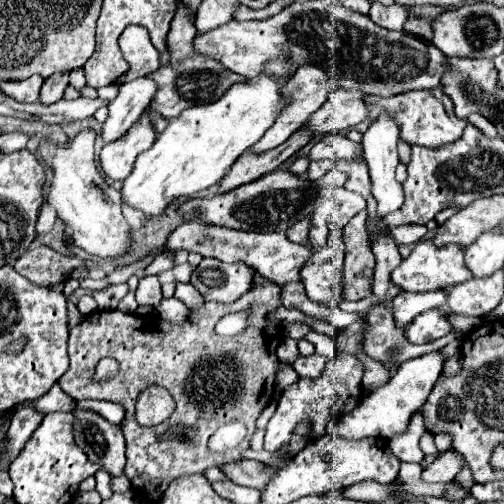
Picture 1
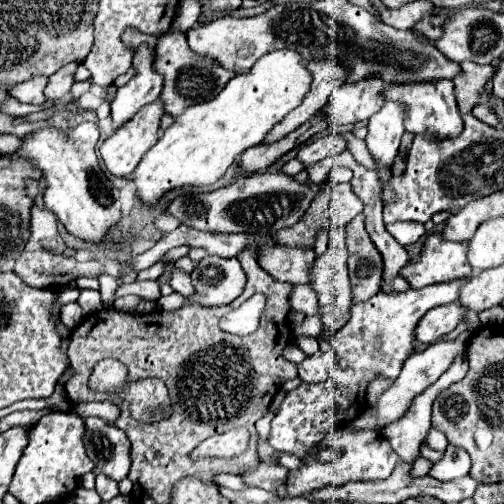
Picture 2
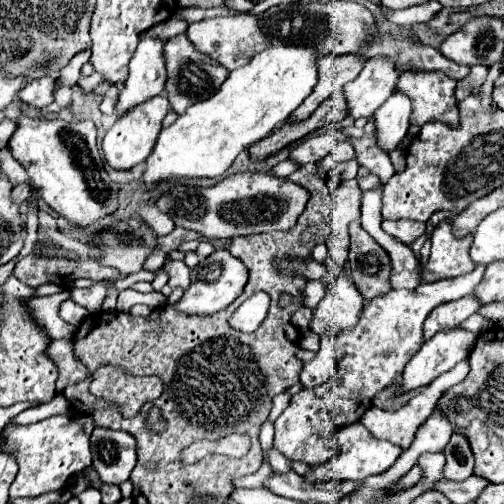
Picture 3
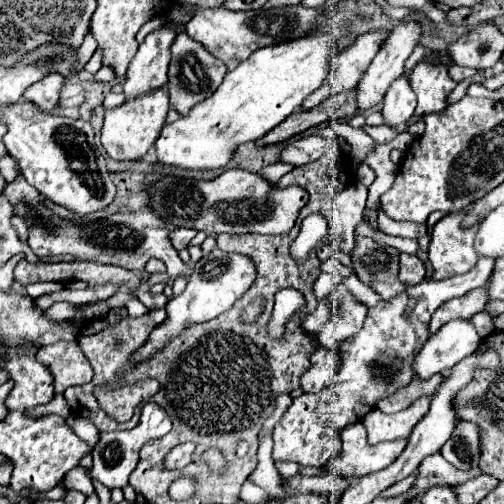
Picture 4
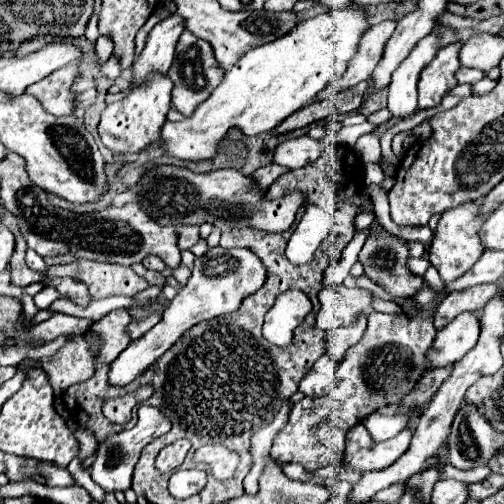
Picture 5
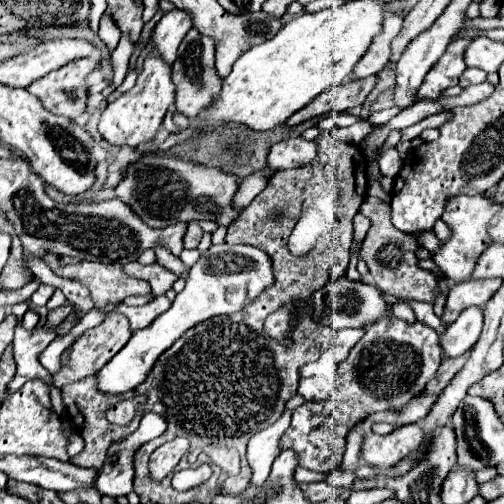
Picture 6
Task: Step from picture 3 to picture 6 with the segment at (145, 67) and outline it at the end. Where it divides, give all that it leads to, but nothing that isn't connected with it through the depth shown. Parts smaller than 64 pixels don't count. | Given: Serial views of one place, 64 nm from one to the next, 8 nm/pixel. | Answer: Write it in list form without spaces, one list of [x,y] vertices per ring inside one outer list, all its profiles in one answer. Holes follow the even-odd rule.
[[[180,8],[166,12],[162,20],[156,24],[152,42],[154,42],[154,48],[160,50],[160,56],[164,56],[168,64],[176,60],[178,46],[190,28],[192,28],[192,16],[190,12],[180,10]]]

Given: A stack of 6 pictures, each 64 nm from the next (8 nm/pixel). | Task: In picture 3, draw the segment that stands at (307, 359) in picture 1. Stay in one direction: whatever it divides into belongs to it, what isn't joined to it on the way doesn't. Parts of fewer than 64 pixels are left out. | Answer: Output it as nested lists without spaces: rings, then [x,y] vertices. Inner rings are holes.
[[[322,338],[322,346],[316,352],[312,362],[306,362],[300,374],[300,382],[304,388],[316,388],[326,384],[336,374],[336,360],[334,360],[334,344],[332,340]]]

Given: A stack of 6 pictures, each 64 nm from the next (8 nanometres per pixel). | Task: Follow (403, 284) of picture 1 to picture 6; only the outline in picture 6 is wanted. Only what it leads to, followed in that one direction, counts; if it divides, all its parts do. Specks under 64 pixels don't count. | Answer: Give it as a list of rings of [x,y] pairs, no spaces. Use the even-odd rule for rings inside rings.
[[[478,194],[478,196],[450,196],[448,204],[444,208],[442,220],[452,228],[452,238],[442,244],[442,248],[434,254],[434,262],[440,266],[440,270],[454,282],[462,282],[470,278],[470,274],[476,268],[476,262],[484,248],[492,244],[492,238],[488,236],[488,224],[492,216],[500,210],[500,204],[492,200],[492,196]]]

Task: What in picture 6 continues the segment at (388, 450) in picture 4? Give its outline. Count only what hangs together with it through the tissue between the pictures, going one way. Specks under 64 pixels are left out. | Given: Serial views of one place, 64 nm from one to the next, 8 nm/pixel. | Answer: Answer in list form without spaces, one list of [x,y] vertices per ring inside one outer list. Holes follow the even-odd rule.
[[[404,424],[386,436],[368,434],[362,444],[362,458],[374,466],[390,468],[412,454],[424,440],[420,424]]]

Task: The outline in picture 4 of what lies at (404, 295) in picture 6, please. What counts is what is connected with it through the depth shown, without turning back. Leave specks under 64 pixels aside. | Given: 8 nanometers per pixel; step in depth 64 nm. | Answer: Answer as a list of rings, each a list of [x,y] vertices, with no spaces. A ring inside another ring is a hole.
[[[364,240],[352,252],[352,266],[358,278],[372,286],[384,300],[406,292],[406,284],[400,282],[400,252],[394,248],[380,248],[372,240]]]

